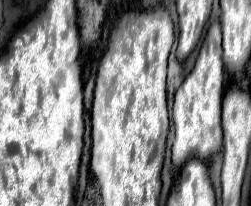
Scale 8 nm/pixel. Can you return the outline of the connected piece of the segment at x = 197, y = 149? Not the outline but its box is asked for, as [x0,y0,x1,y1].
[172,20,224,170]

